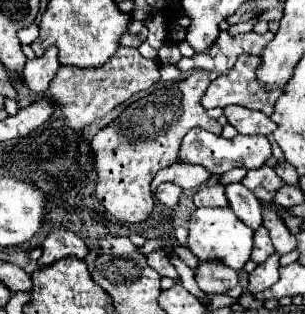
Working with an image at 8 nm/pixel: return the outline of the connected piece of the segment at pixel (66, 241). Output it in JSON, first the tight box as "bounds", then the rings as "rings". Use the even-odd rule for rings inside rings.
{"bounds":[38,225,90,267],"rings":[[[56,225],[50,231],[50,235],[42,243],[42,249],[44,249],[44,253],[38,259],[38,267],[50,265],[50,263],[54,263],[62,257],[68,257],[68,255],[76,255],[76,257],[84,259],[90,253],[86,243],[76,233],[72,233],[70,229],[64,229],[60,225]]]}

